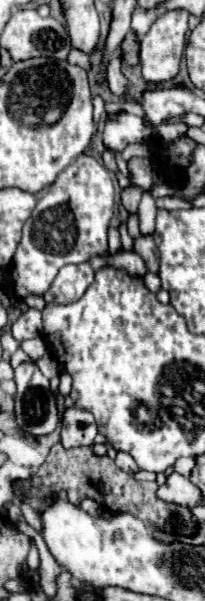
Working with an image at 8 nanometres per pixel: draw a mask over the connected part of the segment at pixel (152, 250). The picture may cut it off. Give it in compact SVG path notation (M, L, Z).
M140 235L138 239L134 239L134 253L138 253L144 259L148 271L158 273L160 255L158 255L158 249L156 249L156 243L154 243L152 235Z

